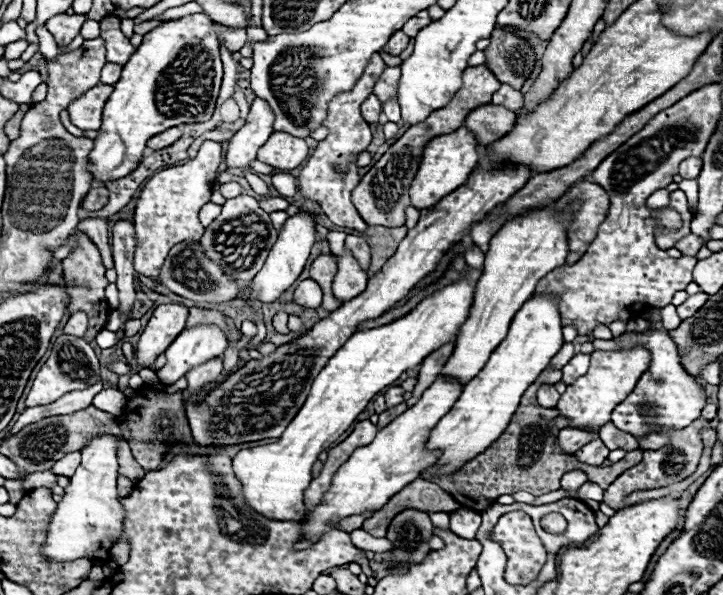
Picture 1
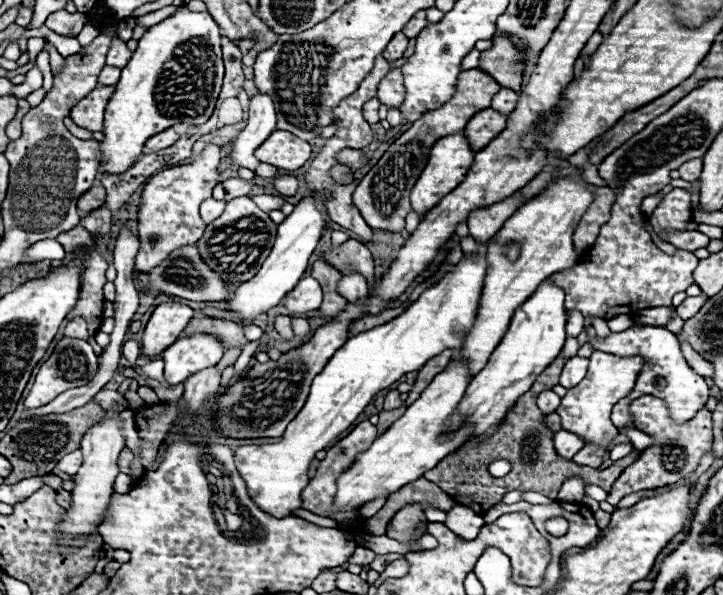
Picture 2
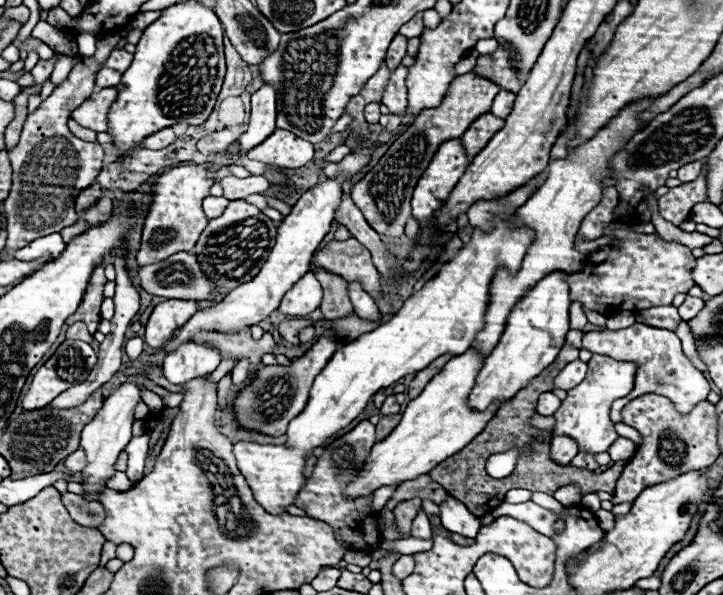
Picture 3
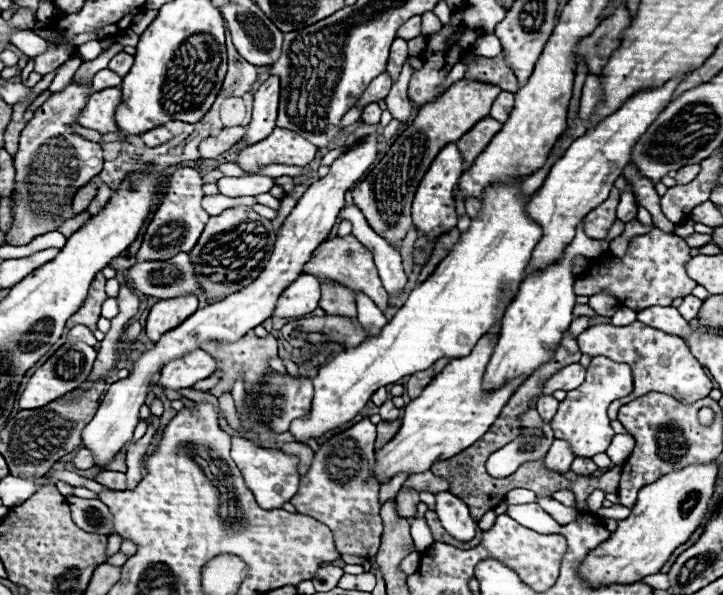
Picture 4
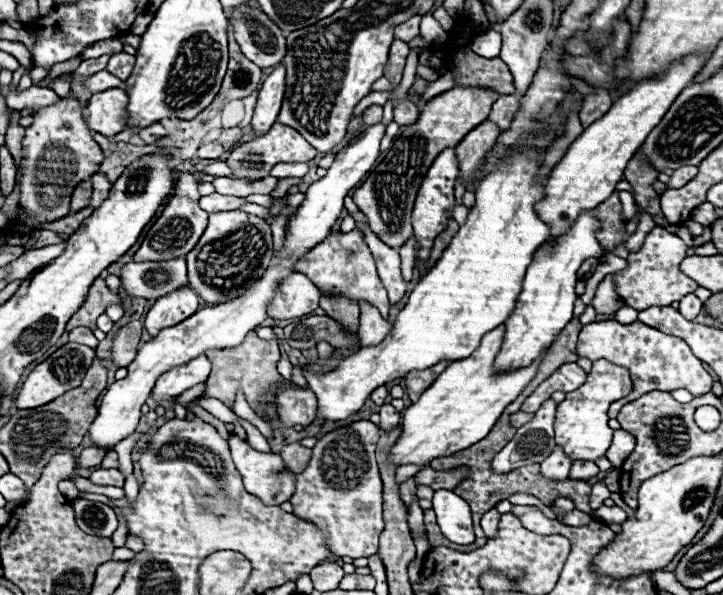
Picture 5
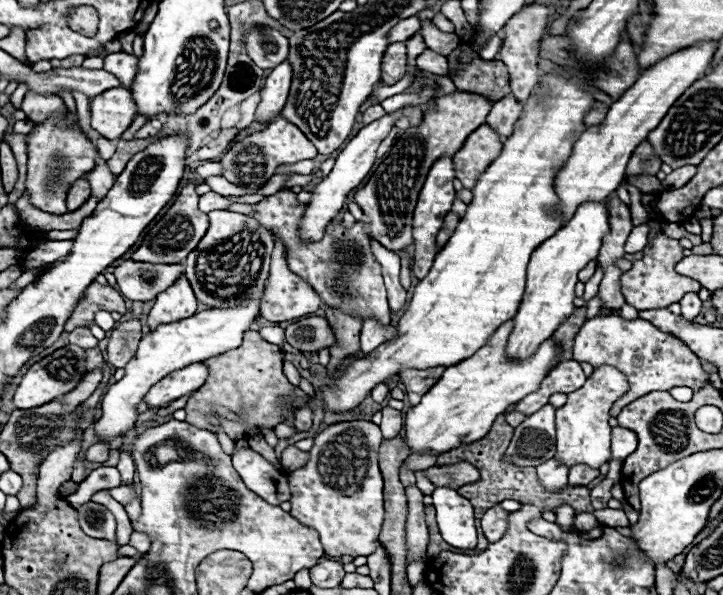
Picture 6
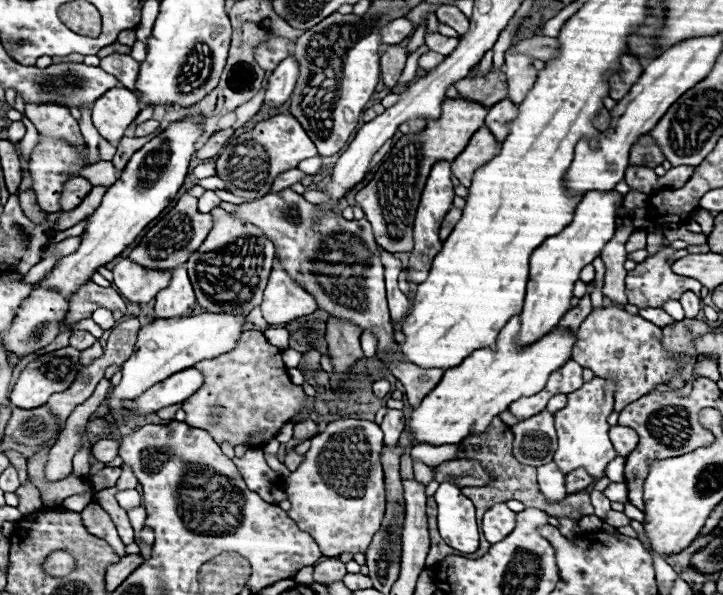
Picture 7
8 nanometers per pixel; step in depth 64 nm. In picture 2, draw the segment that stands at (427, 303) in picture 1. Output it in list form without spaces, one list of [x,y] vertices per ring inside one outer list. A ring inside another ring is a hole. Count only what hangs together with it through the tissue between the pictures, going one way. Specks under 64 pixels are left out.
[[[492,240],[476,244],[476,258],[462,256],[462,260],[450,272],[446,272],[438,284],[426,288],[420,298],[412,302],[400,316],[388,324],[348,338],[346,344],[336,350],[324,370],[314,378],[310,396],[298,416],[288,424],[282,442],[240,446],[234,450],[236,468],[248,486],[248,494],[264,512],[282,518],[300,508],[300,492],[310,480],[308,466],[314,454],[324,450],[330,440],[344,432],[380,390],[388,388],[404,374],[420,370],[430,358],[438,356],[446,348],[456,352],[462,348],[464,338],[478,316],[488,270],[486,252]]]

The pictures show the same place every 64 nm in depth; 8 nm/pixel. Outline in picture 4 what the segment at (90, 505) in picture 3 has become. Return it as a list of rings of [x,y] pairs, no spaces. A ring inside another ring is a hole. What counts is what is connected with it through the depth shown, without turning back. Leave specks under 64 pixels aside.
[[[68,496],[68,504],[72,510],[72,520],[86,532],[92,534],[104,534],[108,536],[112,532],[112,512],[108,506],[100,500],[84,500],[78,496]]]

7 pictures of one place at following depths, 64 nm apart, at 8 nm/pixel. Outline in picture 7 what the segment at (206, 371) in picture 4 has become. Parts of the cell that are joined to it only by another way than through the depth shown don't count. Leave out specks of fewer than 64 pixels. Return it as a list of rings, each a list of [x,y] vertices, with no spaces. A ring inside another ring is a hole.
[[[186,368],[184,372],[176,372],[170,378],[162,380],[160,384],[154,384],[144,394],[134,398],[134,410],[130,410],[132,416],[150,416],[158,410],[174,404],[182,404],[196,392],[196,388],[202,386],[202,374],[196,372],[196,368]]]

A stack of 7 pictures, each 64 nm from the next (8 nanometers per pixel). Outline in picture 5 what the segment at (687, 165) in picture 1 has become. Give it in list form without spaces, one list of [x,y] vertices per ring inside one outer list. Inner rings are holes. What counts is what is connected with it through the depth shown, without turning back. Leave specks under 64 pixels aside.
[[[684,166],[684,168],[678,168],[674,170],[674,174],[670,176],[670,182],[666,184],[668,188],[680,188],[684,184],[688,184],[688,180],[692,180],[698,172],[698,166]]]

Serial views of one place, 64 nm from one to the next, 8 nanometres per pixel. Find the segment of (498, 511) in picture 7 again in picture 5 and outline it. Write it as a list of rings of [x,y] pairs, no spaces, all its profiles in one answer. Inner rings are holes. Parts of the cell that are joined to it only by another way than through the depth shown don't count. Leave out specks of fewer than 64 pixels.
[[[492,508],[490,512],[486,512],[482,516],[482,530],[488,538],[496,538],[496,532],[498,532],[498,524],[500,524],[500,512],[496,508]]]

